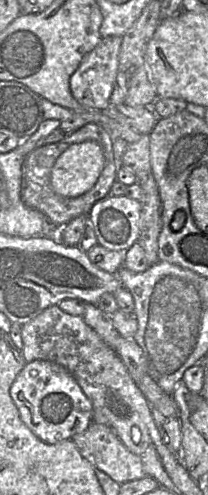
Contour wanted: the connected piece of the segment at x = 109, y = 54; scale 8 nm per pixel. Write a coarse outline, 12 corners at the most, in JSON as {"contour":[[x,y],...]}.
{"contour":[[120,36],[103,38],[69,81],[80,104],[111,104]]}

